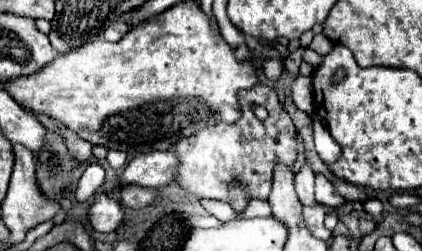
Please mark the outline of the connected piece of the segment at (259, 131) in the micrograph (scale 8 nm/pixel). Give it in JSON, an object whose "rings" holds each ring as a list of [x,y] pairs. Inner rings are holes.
{"rings":[[[256,84],[248,90],[240,90],[238,100],[242,112],[240,120],[234,124],[218,122],[214,126],[206,126],[174,144],[174,154],[178,156],[178,170],[174,180],[186,192],[198,198],[228,202],[230,184],[234,184],[234,180],[240,180],[240,184],[246,184],[250,198],[266,200],[272,188],[274,164],[284,162],[292,166],[296,160],[296,130],[288,112],[278,102],[276,92],[266,84]],[[254,104],[268,110],[268,118],[264,122],[254,116]]]}

